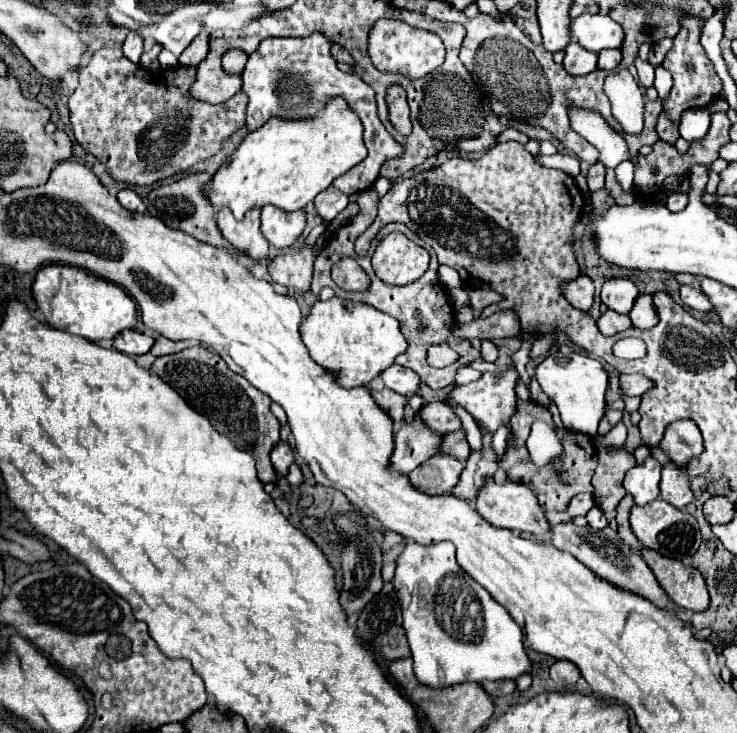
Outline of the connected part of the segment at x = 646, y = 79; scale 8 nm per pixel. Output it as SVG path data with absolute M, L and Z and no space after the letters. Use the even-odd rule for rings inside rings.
M637 58L637 70L639 70L639 80L641 80L641 84L643 84L645 88L651 88L651 86L653 86L653 68L651 68L647 62L643 62L641 58Z

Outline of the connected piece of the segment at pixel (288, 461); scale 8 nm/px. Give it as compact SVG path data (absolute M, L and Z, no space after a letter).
M279 442L273 452L271 452L271 462L273 462L273 468L279 476L285 476L289 466L293 464L293 450L287 442Z

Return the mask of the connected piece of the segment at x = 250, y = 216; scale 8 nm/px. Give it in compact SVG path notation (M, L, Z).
M229 210L217 212L217 226L223 238L239 252L243 252L253 264L265 264L271 260L267 240L259 232L259 210L249 210L243 222L235 222Z

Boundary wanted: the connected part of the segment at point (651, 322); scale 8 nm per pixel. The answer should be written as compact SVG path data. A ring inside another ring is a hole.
M641 294L635 300L635 306L629 312L629 318L633 320L633 326L637 326L641 330L647 330L647 328L655 326L657 312L655 312L655 306L653 306L653 298L649 294Z

